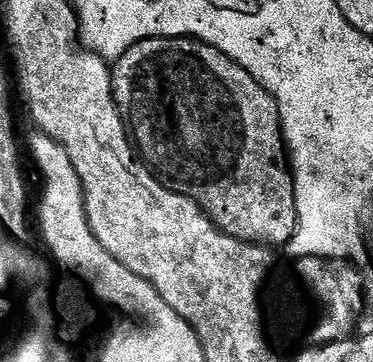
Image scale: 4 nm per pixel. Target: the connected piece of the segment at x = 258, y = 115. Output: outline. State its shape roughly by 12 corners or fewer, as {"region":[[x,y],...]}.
{"region":[[196,38],[112,95],[139,157],[222,232],[296,235],[278,104]]}

